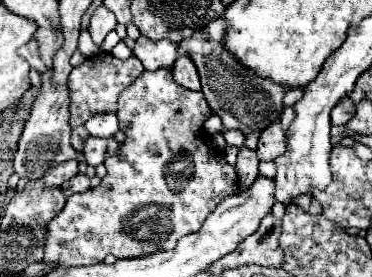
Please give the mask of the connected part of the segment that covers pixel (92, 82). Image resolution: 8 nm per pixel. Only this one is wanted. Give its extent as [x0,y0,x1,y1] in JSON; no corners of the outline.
[69,53,145,127]

